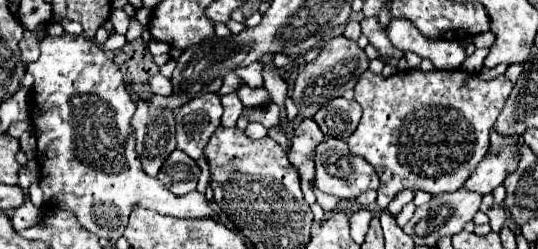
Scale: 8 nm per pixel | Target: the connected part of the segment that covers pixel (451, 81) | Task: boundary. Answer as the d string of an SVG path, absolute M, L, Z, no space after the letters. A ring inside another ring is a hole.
M406 68L406 70L398 70L396 74L392 74L388 78L384 78L382 74L374 74L370 70L366 70L366 74L362 74L362 78L358 80L358 84L354 88L354 100L362 106L362 118L360 118L360 124L354 130L354 134L348 138L348 144L350 144L352 154L360 154L362 158L366 158L378 170L380 188L378 188L378 200L376 202L378 202L380 208L386 208L390 204L390 200L404 188L408 188L412 192L424 190L424 192L430 192L430 194L442 194L444 190L458 190L458 188L464 186L464 182L476 170L476 166L480 164L480 160L484 158L484 154L490 148L490 128L494 124L494 118L502 110L502 102L506 102L506 98L510 96L510 90L512 90L514 84L506 76L498 76L498 78L492 78L492 80L482 80L478 74L476 76L474 74L476 72L466 72L462 68L456 68L456 70L436 70L434 68L430 72L424 72L420 68Z

